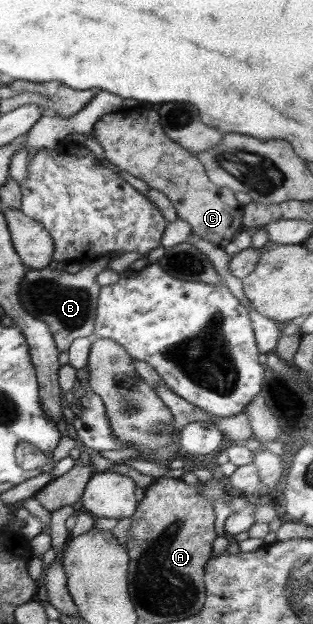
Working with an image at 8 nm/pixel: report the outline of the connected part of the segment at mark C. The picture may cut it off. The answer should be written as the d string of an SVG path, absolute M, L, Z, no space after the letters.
M157 111L112 112L101 117L93 128L94 138L103 147L106 159L142 179L150 188L165 193L178 217L189 223L194 235L223 246L243 230L243 206L237 201L235 192L215 185L196 154L167 137Z

